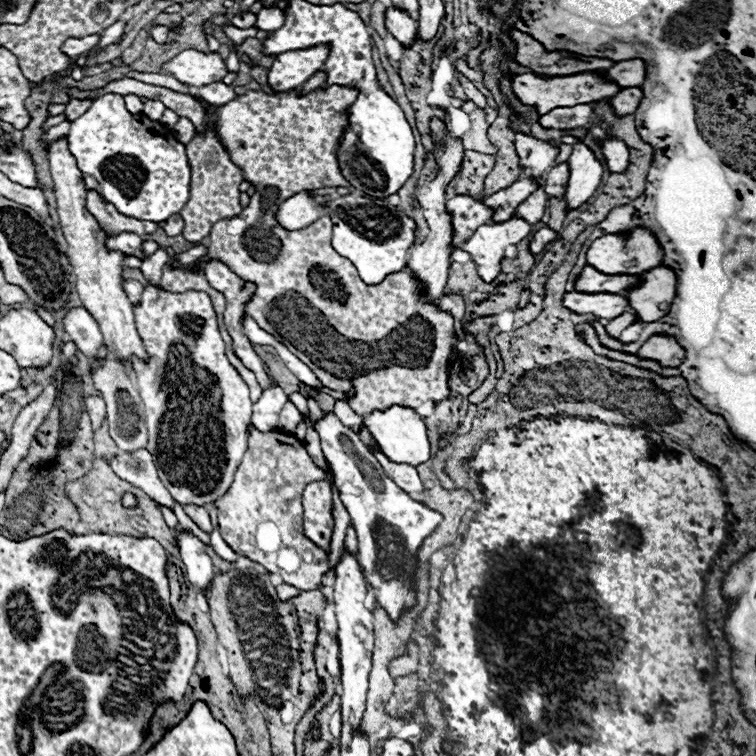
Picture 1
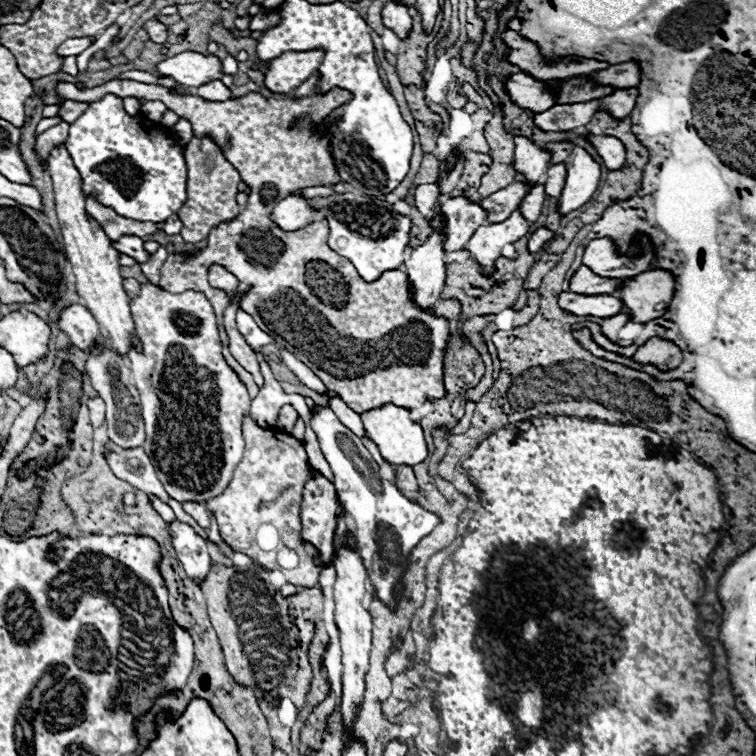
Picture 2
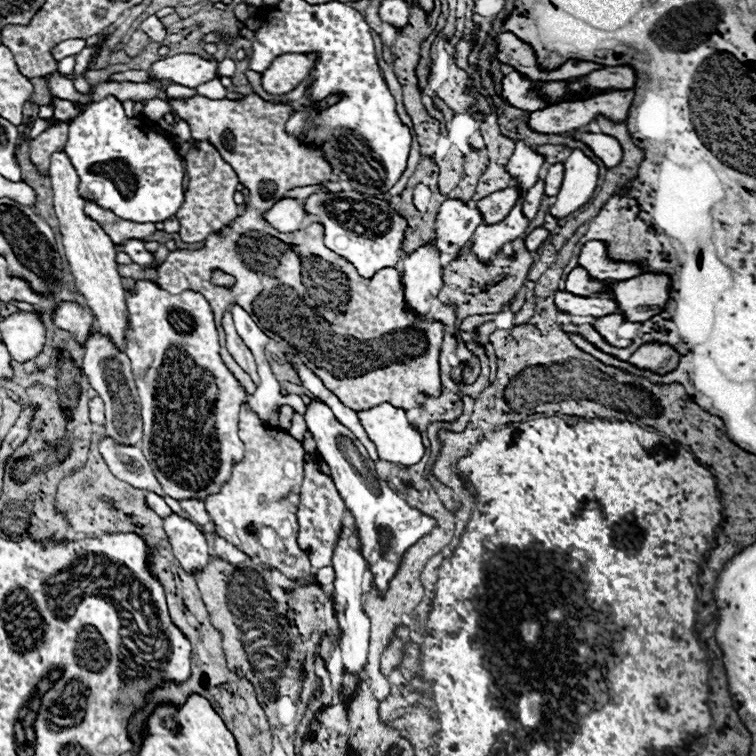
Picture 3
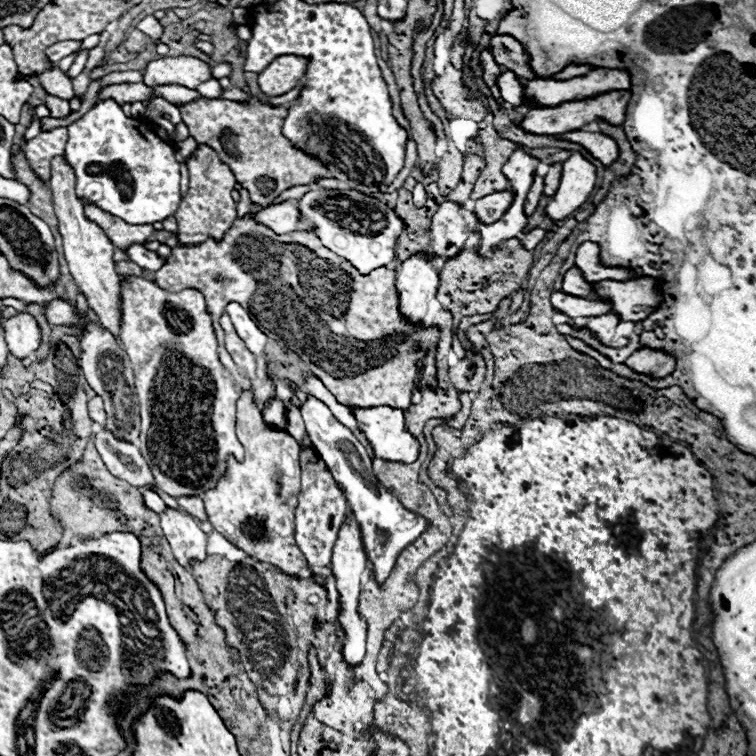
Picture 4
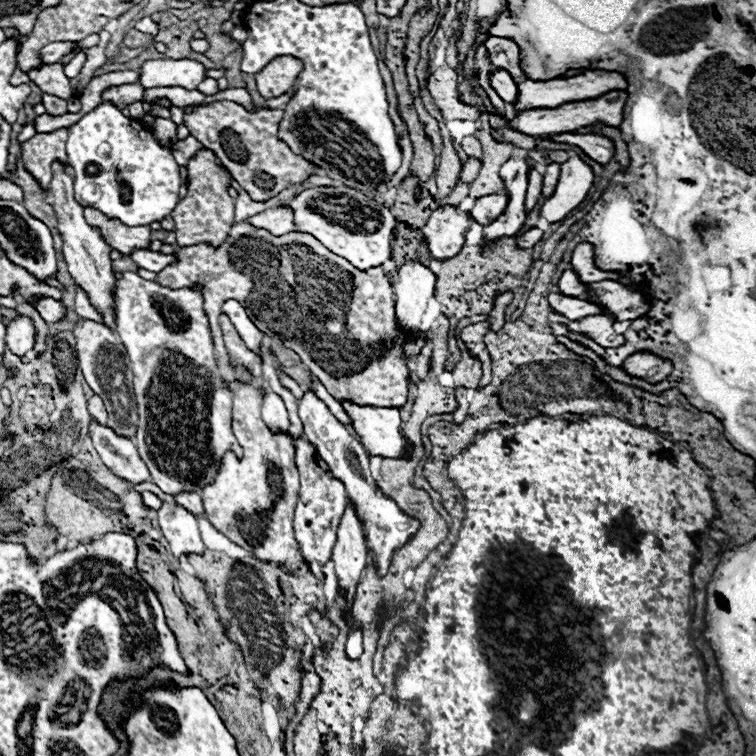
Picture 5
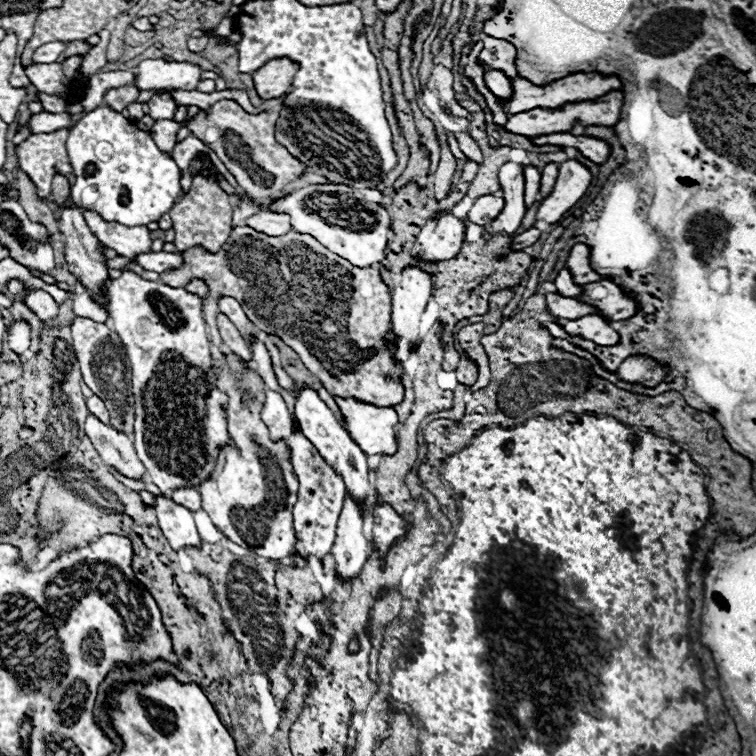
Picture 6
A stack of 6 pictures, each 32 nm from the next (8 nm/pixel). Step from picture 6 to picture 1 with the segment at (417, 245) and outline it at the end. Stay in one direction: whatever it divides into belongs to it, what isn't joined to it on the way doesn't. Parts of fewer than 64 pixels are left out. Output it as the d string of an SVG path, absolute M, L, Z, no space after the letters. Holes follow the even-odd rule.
M452 196L446 200L446 210L452 216L452 246L460 248L468 236L492 216L492 210L472 196Z

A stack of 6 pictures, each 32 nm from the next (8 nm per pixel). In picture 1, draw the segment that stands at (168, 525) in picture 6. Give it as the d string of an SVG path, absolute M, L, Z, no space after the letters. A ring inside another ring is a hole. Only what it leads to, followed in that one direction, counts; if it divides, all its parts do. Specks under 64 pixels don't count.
M182 528L180 532L174 530L176 534L176 544L180 550L180 560L184 562L188 580L200 590L204 592L204 586L210 582L212 578L212 560L206 552L206 544L200 542L192 532L188 532L186 528Z

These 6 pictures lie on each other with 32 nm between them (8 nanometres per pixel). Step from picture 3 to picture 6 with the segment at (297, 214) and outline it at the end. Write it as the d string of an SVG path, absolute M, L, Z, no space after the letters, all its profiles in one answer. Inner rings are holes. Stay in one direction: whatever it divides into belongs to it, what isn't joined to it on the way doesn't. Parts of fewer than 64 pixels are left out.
M258 212L250 218L244 220L244 224L256 232L262 232L262 234L268 234L268 236L282 236L286 232L292 230L290 226L290 218L284 216L284 214L274 214L274 212Z

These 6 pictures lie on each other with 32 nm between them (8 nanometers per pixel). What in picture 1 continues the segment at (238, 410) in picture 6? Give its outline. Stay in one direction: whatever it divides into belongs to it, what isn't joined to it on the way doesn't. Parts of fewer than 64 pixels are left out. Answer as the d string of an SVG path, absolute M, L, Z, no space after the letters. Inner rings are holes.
M252 426L248 432L248 450L236 470L232 486L212 502L218 512L222 538L234 552L262 564L268 572L280 570L276 564L280 548L296 550L300 566L294 576L284 576L284 580L300 590L318 588L322 574L328 570L328 558L320 548L314 548L302 532L302 492L308 482L320 478L326 478L324 472L312 464L300 440L284 432L260 432Z

